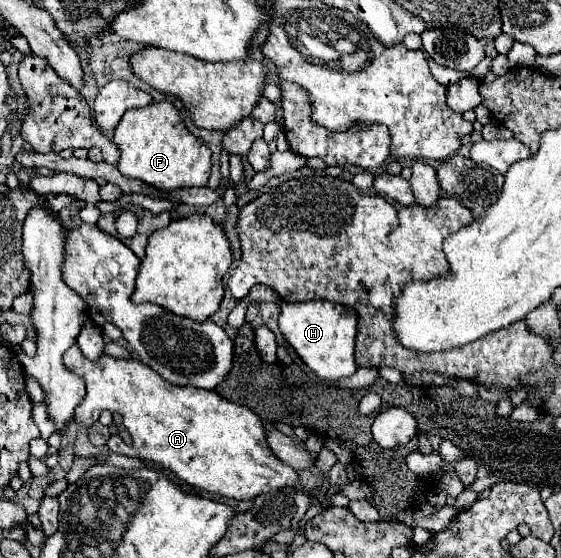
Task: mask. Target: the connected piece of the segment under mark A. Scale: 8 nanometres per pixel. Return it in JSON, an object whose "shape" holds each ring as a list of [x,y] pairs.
{"shape":[[[74,344],[66,356],[64,356],[66,368],[70,372],[84,378],[86,384],[86,396],[82,404],[78,404],[74,412],[74,420],[80,426],[92,426],[102,410],[118,412],[124,420],[126,430],[132,436],[132,442],[126,444],[120,436],[112,436],[108,448],[114,454],[134,456],[140,460],[150,460],[168,472],[176,474],[182,482],[210,492],[214,496],[226,496],[234,500],[254,500],[258,494],[266,494],[270,490],[278,490],[284,486],[296,488],[300,484],[298,472],[290,466],[282,464],[274,452],[270,450],[266,442],[266,426],[260,416],[256,416],[250,408],[238,406],[222,396],[218,396],[214,390],[200,390],[194,386],[174,386],[168,380],[164,380],[160,374],[156,374],[150,366],[138,362],[138,360],[120,360],[112,358],[108,354],[100,356],[96,362],[90,362],[82,356],[80,348]]]}

